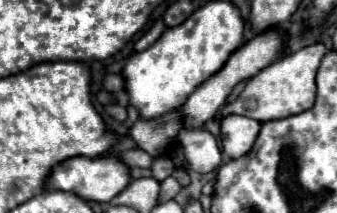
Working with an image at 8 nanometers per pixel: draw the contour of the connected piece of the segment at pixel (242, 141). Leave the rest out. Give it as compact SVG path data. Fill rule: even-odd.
M228 115L220 123L220 141L222 141L222 151L228 155L228 159L242 157L246 155L260 131L260 123L250 117L242 115Z

